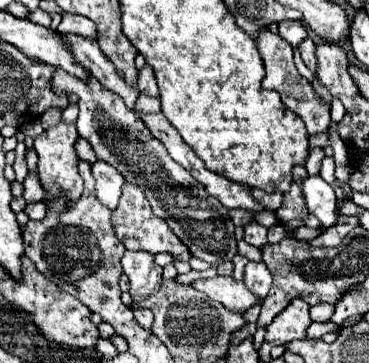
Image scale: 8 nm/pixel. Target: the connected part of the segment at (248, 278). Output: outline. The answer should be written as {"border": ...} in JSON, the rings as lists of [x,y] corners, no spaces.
{"border":[[[249,262],[245,266],[245,286],[257,296],[264,299],[269,294],[273,276],[269,272],[269,268],[265,266],[265,262]]]}

